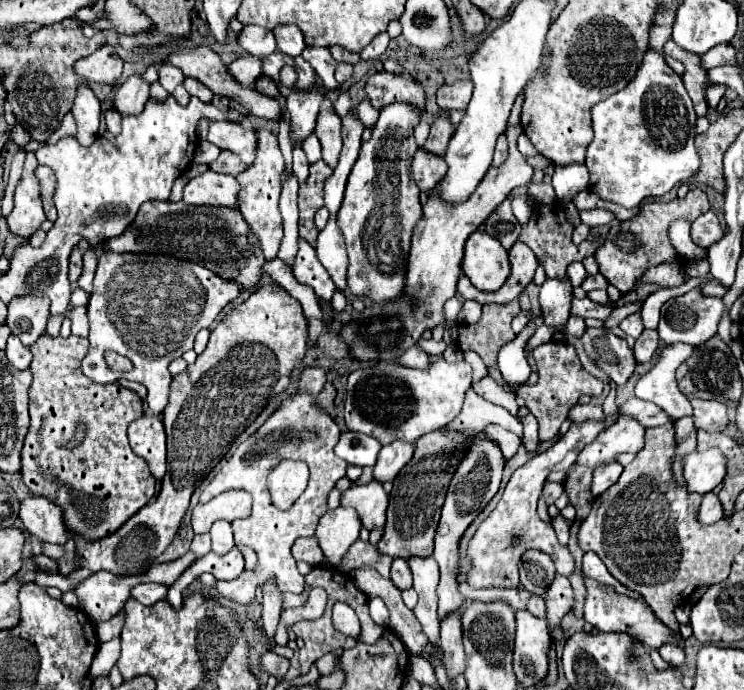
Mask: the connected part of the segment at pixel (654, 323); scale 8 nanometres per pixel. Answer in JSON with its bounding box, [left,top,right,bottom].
[639,273,713,330]

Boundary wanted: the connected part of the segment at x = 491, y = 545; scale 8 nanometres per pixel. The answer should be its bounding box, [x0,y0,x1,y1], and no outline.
[467,418,607,588]

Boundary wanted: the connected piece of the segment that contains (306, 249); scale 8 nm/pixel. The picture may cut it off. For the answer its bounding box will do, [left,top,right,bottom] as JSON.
[293,238,337,300]

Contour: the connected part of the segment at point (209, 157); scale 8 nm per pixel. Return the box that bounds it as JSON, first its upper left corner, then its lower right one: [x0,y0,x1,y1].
[193,139,221,164]

